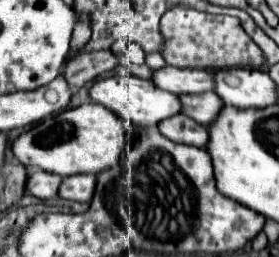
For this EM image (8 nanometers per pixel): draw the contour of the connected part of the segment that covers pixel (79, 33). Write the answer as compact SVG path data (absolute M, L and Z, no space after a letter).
M76 21L76 27L74 27L74 35L72 35L72 49L80 47L82 43L86 43L90 39L90 29L86 25L82 25L80 21Z

